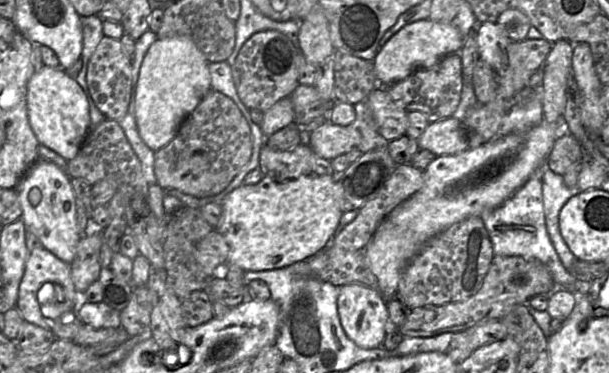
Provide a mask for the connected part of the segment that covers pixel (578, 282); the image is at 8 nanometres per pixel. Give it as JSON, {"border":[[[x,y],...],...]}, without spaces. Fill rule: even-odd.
{"border":[[[545,164],[539,167],[526,183],[500,206],[484,211],[481,218],[489,233],[494,255],[538,260],[549,269],[557,286],[555,291],[570,290],[586,294],[592,279],[578,279],[563,266],[547,231],[542,195],[544,166]]]}

